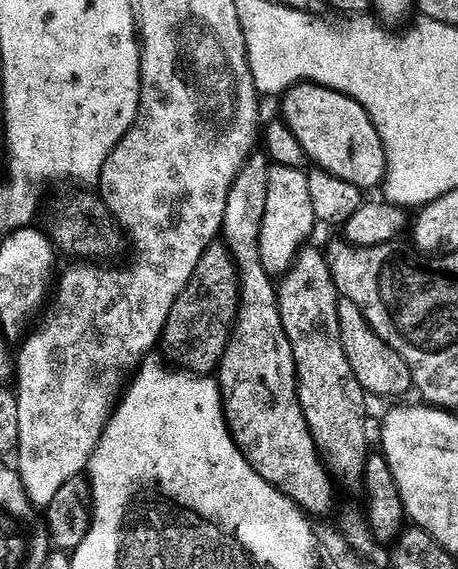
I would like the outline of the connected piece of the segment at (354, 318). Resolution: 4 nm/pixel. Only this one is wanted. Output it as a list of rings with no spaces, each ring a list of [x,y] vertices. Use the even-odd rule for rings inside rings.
[[[338,297],[337,319],[339,320],[341,343],[347,352],[347,360],[366,395],[378,396],[380,399],[386,400],[385,398],[401,398],[408,390],[414,389],[413,369],[406,364],[403,356],[399,356],[399,352],[395,352],[395,348],[388,346],[373,331],[371,324],[354,302]]]

